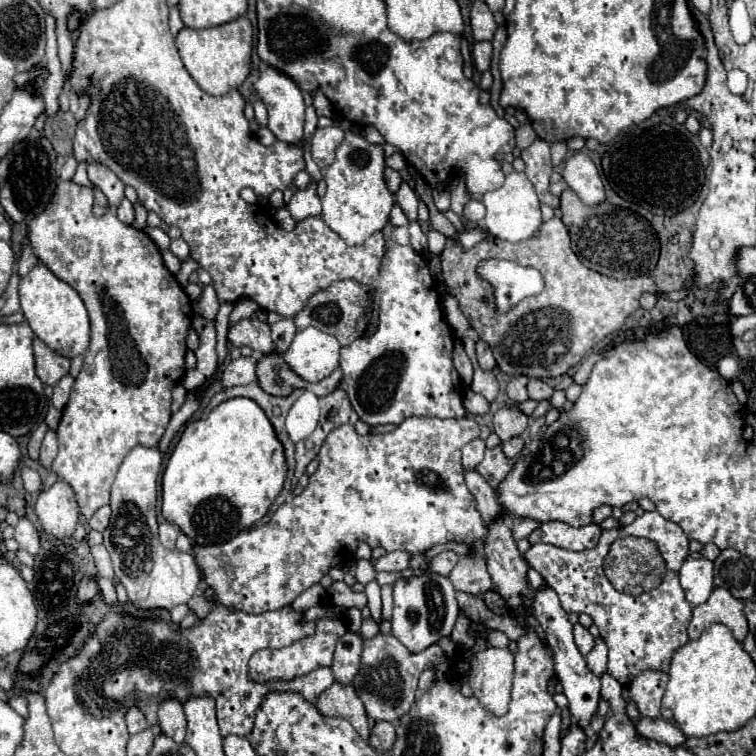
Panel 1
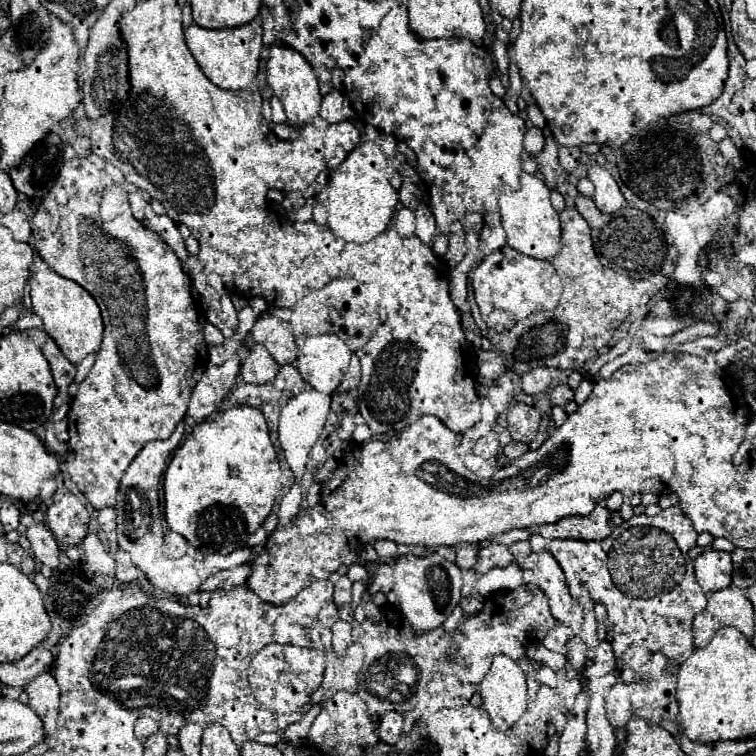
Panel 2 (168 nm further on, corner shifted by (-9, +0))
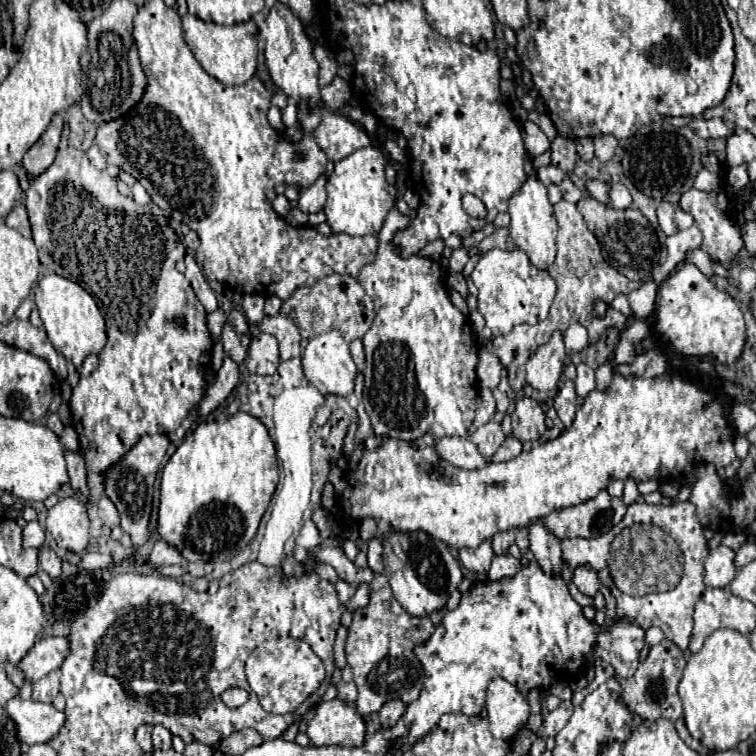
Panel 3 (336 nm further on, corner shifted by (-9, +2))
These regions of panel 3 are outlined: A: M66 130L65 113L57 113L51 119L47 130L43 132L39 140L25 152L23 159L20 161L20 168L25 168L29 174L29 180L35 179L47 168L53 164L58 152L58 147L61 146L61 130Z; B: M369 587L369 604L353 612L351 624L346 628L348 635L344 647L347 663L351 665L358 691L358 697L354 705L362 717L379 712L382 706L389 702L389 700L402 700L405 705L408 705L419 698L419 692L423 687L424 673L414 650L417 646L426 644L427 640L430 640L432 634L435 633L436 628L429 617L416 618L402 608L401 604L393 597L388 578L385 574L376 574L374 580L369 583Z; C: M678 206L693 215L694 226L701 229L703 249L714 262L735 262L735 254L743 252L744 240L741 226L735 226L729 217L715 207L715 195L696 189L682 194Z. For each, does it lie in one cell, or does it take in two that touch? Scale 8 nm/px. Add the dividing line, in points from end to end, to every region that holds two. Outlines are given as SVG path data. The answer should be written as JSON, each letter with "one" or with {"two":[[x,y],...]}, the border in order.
{"A":"one","B":"one","C":"one"}

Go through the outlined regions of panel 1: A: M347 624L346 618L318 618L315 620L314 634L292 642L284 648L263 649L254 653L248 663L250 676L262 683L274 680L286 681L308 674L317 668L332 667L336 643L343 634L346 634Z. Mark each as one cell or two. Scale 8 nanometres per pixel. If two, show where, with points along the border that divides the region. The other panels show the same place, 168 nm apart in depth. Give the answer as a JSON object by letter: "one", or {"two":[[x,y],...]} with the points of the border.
{"A":"one"}

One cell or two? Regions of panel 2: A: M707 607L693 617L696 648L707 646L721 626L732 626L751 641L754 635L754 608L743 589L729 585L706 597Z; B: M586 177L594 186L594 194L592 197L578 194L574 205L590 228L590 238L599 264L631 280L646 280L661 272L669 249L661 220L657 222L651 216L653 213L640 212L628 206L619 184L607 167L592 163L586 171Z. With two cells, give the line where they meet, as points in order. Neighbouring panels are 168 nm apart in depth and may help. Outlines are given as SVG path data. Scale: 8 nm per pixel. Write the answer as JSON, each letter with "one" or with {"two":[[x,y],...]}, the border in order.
{"A":"one","B":{"two":[[592,197],[594,205],[603,212],[617,211],[625,204]]}}

